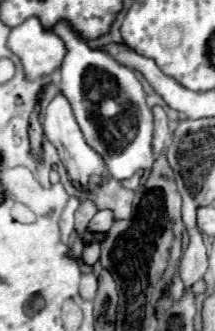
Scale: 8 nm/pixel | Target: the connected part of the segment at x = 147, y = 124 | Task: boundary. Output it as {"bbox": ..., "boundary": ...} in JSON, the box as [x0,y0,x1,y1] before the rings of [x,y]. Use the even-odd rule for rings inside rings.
{"bbox":[53,22,157,180],"boundary":[[[59,22],[53,28],[53,32],[65,42],[65,48],[67,48],[67,54],[65,54],[61,70],[59,70],[61,72],[59,88],[65,94],[65,98],[69,100],[69,104],[73,108],[73,114],[77,118],[77,124],[79,124],[87,144],[105,158],[109,174],[113,178],[117,178],[117,180],[131,178],[139,168],[151,170],[153,162],[157,158],[153,154],[153,146],[151,146],[151,140],[153,140],[153,114],[151,114],[151,108],[145,102],[143,86],[137,80],[137,76],[133,74],[133,70],[123,66],[123,64],[119,64],[105,50],[97,50],[97,48],[87,46],[83,40],[79,40],[75,36],[75,32],[71,30],[71,26],[67,22]]]}

